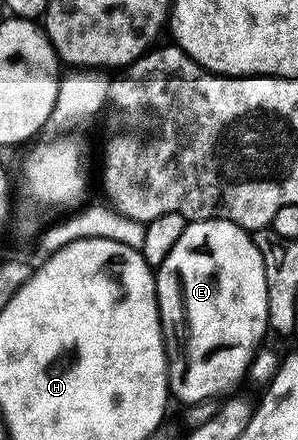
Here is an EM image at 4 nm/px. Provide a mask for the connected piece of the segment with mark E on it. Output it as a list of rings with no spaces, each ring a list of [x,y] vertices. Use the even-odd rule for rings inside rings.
[[[194,220],[194,221],[191,221],[191,222],[188,222],[188,223],[185,223],[185,225],[184,225],[184,229],[183,229],[183,230],[182,230],[182,238],[178,238],[178,243],[177,243],[177,244],[176,244],[176,245],[175,245],[175,246],[174,246],[174,250],[170,250],[170,254],[166,254],[166,258],[165,258],[165,259],[164,259],[164,261],[163,261],[163,262],[161,262],[161,264],[160,264],[160,267],[159,267],[159,268],[157,268],[157,269],[155,269],[155,272],[154,272],[154,275],[155,275],[155,277],[156,277],[156,305],[158,305],[158,306],[159,306],[159,308],[160,308],[160,328],[161,328],[161,330],[163,330],[163,331],[164,331],[164,354],[165,354],[165,356],[167,356],[167,358],[168,358],[168,387],[169,387],[169,389],[170,389],[170,392],[171,392],[171,395],[172,395],[172,396],[173,396],[173,397],[175,397],[175,399],[176,399],[176,396],[177,396],[177,398],[178,398],[178,399],[180,399],[180,400],[185,400],[185,401],[184,401],[184,402],[183,402],[183,403],[184,403],[184,404],[185,404],[185,405],[188,405],[188,406],[191,406],[191,405],[194,405],[194,404],[198,404],[198,403],[202,403],[202,402],[204,402],[204,401],[215,401],[215,400],[216,400],[216,399],[217,399],[217,398],[220,398],[220,397],[223,397],[223,396],[224,396],[224,395],[225,395],[225,394],[228,394],[228,393],[224,393],[224,394],[223,394],[223,392],[228,392],[228,391],[230,391],[230,390],[231,390],[231,388],[232,388],[232,387],[234,387],[234,386],[235,386],[235,384],[236,384],[236,383],[238,383],[238,382],[239,382],[239,380],[240,380],[240,379],[242,379],[242,378],[243,378],[243,376],[244,376],[244,375],[246,375],[246,374],[247,374],[247,376],[248,376],[248,375],[249,375],[249,372],[250,372],[250,369],[251,369],[251,368],[252,368],[252,367],[253,367],[253,364],[254,364],[254,363],[253,363],[253,357],[254,357],[254,355],[256,355],[256,353],[257,353],[257,351],[258,351],[258,349],[259,349],[259,348],[260,348],[260,347],[261,347],[261,344],[262,344],[262,343],[260,343],[260,339],[262,339],[262,338],[263,338],[263,336],[264,336],[264,332],[265,332],[265,333],[267,333],[267,332],[268,332],[268,331],[269,331],[269,326],[268,326],[268,315],[267,315],[267,314],[266,314],[266,270],[265,270],[265,269],[264,269],[264,267],[263,267],[263,266],[262,266],[262,254],[258,254],[258,246],[257,246],[257,245],[256,245],[256,242],[255,242],[255,239],[253,239],[253,237],[252,237],[252,236],[251,236],[251,235],[249,235],[249,233],[248,233],[248,232],[247,232],[247,231],[245,231],[245,229],[242,229],[242,228],[239,228],[239,227],[238,227],[238,225],[236,225],[236,224],[235,224],[235,223],[234,223],[234,222],[230,222],[230,221],[229,221],[229,220]]]

